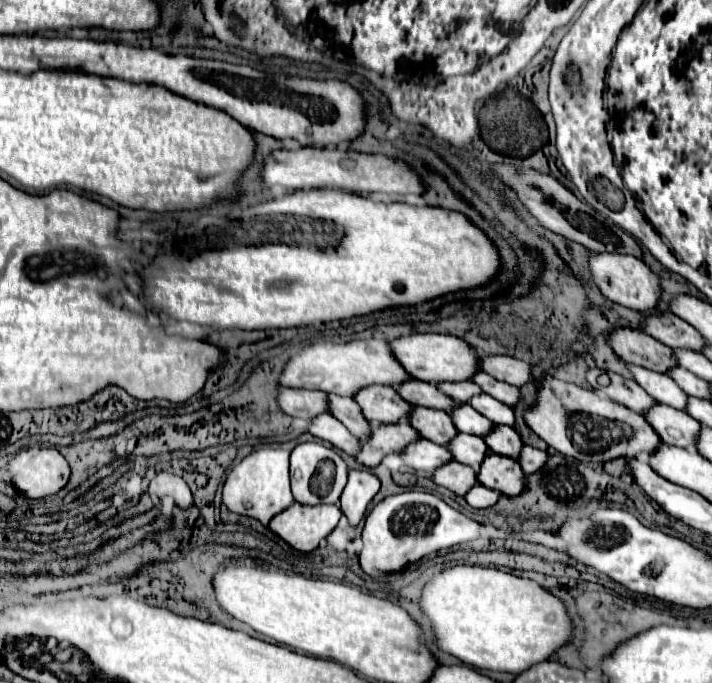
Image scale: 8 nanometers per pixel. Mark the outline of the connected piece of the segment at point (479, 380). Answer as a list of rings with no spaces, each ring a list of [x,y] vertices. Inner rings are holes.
[[[477,373],[469,381],[477,383],[485,393],[489,393],[491,397],[495,397],[507,405],[515,405],[519,399],[519,389],[515,385],[511,387],[507,383],[499,383],[497,379],[491,379],[487,373]]]

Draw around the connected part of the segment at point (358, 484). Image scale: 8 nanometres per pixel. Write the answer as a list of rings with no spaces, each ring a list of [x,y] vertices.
[[[357,469],[349,471],[347,485],[341,493],[341,511],[349,519],[349,525],[355,527],[363,519],[367,505],[377,495],[379,487],[381,483],[373,473],[357,471]]]

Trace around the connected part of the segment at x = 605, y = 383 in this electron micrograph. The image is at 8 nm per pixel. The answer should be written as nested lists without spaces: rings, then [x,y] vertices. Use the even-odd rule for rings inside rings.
[[[589,369],[587,381],[599,395],[609,397],[635,413],[639,413],[639,409],[647,409],[647,405],[655,405],[655,399],[651,399],[633,379],[621,377],[613,371]]]

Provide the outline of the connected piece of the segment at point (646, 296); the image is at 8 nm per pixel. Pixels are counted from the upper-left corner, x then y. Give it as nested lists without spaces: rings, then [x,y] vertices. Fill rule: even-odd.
[[[589,253],[587,265],[595,285],[599,287],[605,299],[619,303],[623,307],[631,307],[635,311],[649,311],[655,307],[661,287],[657,277],[649,271],[649,267],[641,259],[621,253]]]

